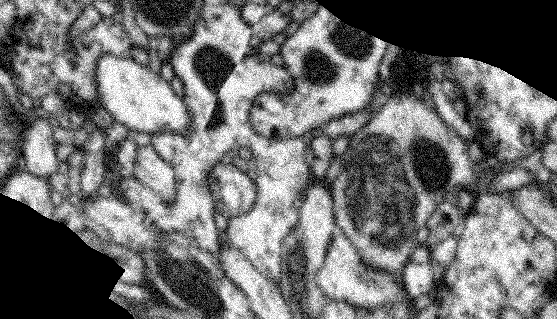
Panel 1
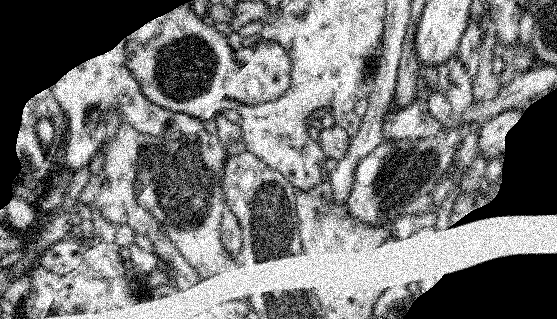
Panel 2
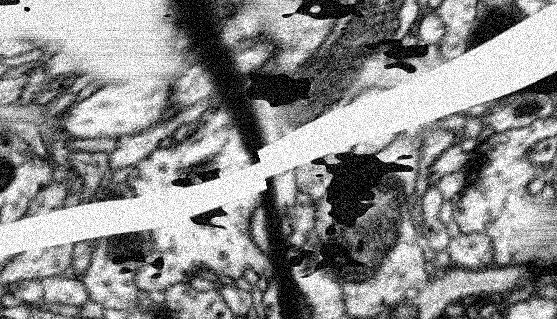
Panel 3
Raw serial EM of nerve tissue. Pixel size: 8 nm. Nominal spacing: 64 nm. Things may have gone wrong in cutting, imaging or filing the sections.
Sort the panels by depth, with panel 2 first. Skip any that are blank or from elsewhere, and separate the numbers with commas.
2, 3, 1

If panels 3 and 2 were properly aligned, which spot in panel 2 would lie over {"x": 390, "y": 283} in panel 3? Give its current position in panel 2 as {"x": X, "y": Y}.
{"x": 116, "y": 176}

